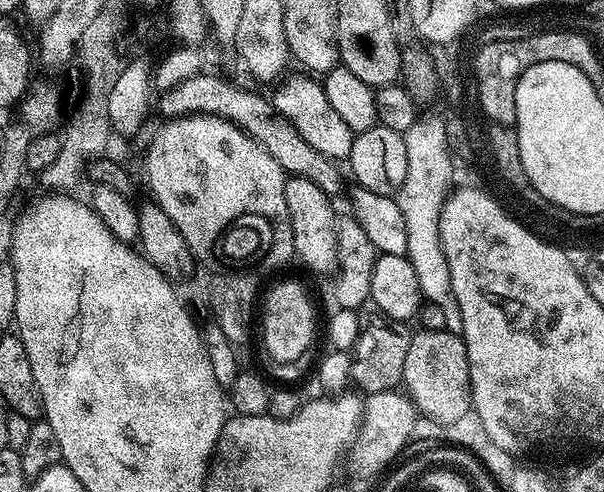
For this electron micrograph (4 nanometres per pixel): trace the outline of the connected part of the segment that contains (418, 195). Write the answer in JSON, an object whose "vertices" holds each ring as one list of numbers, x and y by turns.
{"vertices":[[436,121,409,127,402,136,406,143,406,179,395,199,406,223,406,256,418,275,421,298,427,304,442,307,442,311,451,314,456,308,456,300,450,283,450,267,440,242,440,212,453,188,454,168,448,154,449,145,445,143]]}

